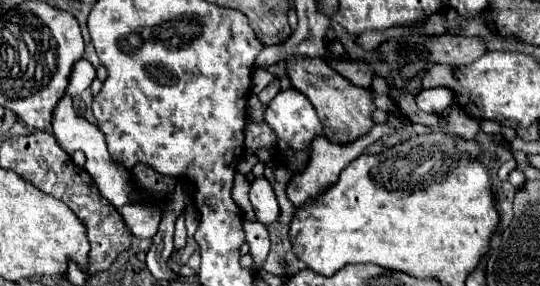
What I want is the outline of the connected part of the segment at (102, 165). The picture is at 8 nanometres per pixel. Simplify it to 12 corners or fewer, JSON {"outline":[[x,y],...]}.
{"outline":[[66,94],[52,128],[68,152],[86,154],[84,170],[116,208],[132,184],[106,148],[104,134],[82,118]]}

